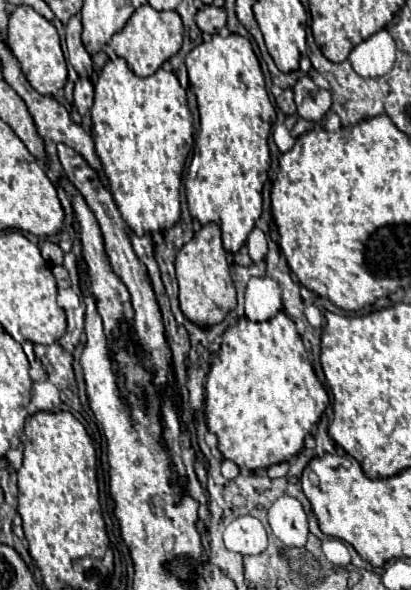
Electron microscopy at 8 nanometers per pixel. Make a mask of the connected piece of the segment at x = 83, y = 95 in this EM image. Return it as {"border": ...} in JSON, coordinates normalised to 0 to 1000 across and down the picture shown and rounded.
{"border":[[[190,134],[185,147],[180,147],[180,178],[190,185],[190,192],[204,202],[204,215],[219,219],[224,205],[219,205],[219,185],[229,175],[229,144],[219,134]]]}

